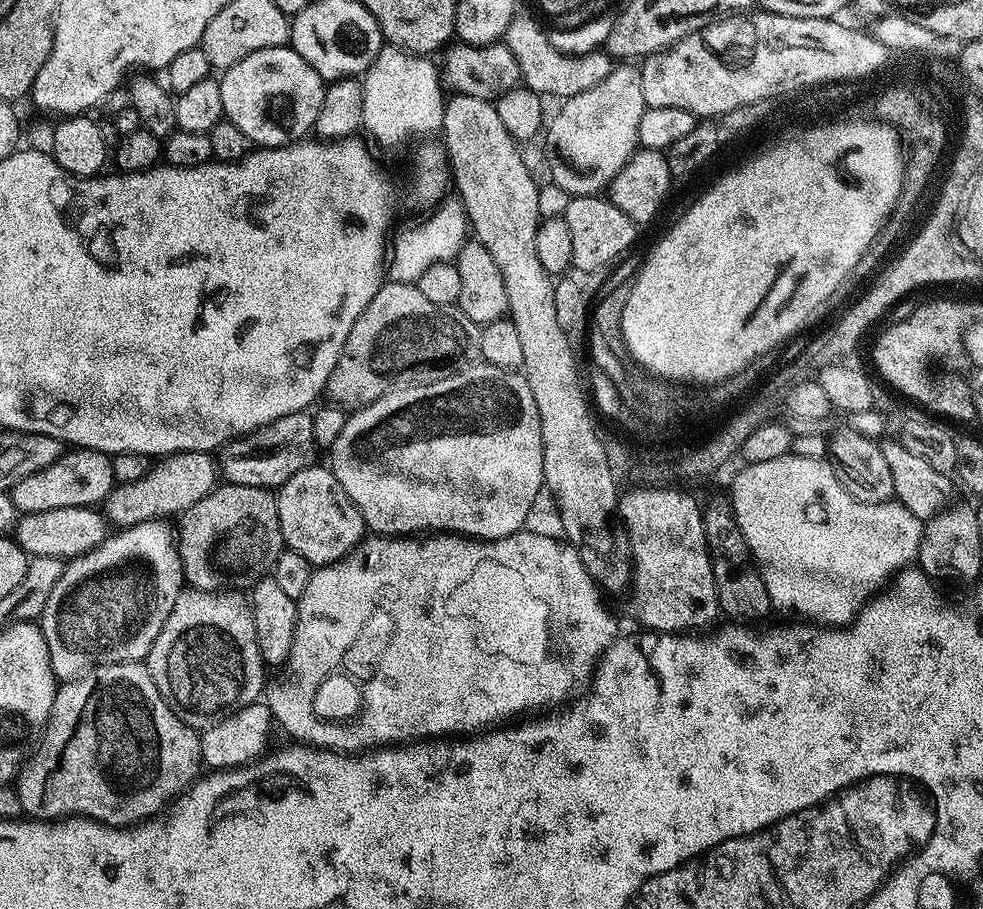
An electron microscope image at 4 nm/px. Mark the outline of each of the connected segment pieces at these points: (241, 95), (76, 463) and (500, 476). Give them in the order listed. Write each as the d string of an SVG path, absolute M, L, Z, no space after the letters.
M290 46L258 50L242 58L242 62L223 69L219 81L225 117L231 124L238 126L238 130L242 130L242 134L246 134L253 145L281 148L303 141L315 129L318 110L322 110L326 81L318 74L318 70L314 70L314 66L310 66L310 62L306 62L306 58L299 56Z
M73 447L65 451L58 462L54 462L54 466L46 466L46 470L30 474L30 478L22 478L22 482L10 490L10 495L20 514L42 514L42 510L62 510L66 506L90 508L103 505L116 485L112 456L109 453Z
M483 362L471 364L469 368L462 370L458 374L450 374L450 378L442 378L442 382L430 382L426 386L414 386L412 384L408 388L395 388L393 392L382 394L382 398L370 402L365 408L355 409L349 415L346 426L342 426L342 434L338 434L338 438L332 443L330 455L332 455L332 461L330 461L332 473L336 475L338 482L342 486L342 490L346 490L346 494L352 499L354 506L362 514L365 529L369 533L378 536L407 536L412 538L417 534L455 534L457 536L467 536L473 540L497 540L503 536L509 536L510 534L521 531L527 525L524 523L527 522L528 515L531 514L532 507L535 506L536 499L540 496L540 488L542 492L542 489L545 487L544 459L542 458L542 426L538 418L538 406L534 406L534 394L530 394L530 386L526 382L526 378L519 371L511 368L499 368L493 364Z

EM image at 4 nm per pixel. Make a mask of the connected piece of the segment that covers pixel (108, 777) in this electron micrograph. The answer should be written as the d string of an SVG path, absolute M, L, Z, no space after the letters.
M131 660L121 664L97 664L78 679L61 683L57 687L54 706L50 710L50 718L48 725L44 727L43 737L28 763L21 768L20 775L14 781L14 787L18 798L22 798L24 816L33 820L54 821L69 816L84 816L88 820L99 820L102 824L109 824L112 828L130 828L161 815L181 793L196 783L201 772L200 737L197 729L189 724L183 724L162 698L162 694L158 694L158 686L154 686L154 678L150 678L147 663Z

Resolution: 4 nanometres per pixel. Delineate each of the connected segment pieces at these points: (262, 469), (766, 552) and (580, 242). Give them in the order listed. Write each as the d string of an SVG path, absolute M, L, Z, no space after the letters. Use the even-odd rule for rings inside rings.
M303 411L286 414L286 418L278 418L258 430L246 432L242 436L237 436L235 440L228 441L219 453L218 466L222 471L223 479L229 484L279 490L290 478L294 478L294 474L298 474L298 470L313 467L317 463L316 454L318 454L318 447L314 434L314 422L311 415Z
M789 454L782 458L770 458L770 462L745 463L743 467L744 469L732 480L730 511L733 520L736 521L736 529L740 531L744 544L752 553L752 559L760 570L760 577L766 582L766 590L772 599L773 609L780 611L781 608L784 612L793 612L794 615L800 616L796 618L809 624L825 628L842 628L846 624L851 624L861 608L869 600L873 599L897 573L904 571L917 559L925 521L919 520L914 514L910 514L910 510L906 510L906 506L902 506L898 502L889 502L887 504L858 502L845 490L837 469L827 459L815 460L814 458L802 458L801 456Z
M600 194L571 197L563 217L566 226L570 226L570 239L574 249L572 268L578 272L599 273L599 268L618 259L636 240L636 223L626 214L622 214L622 210L614 206L612 199Z

